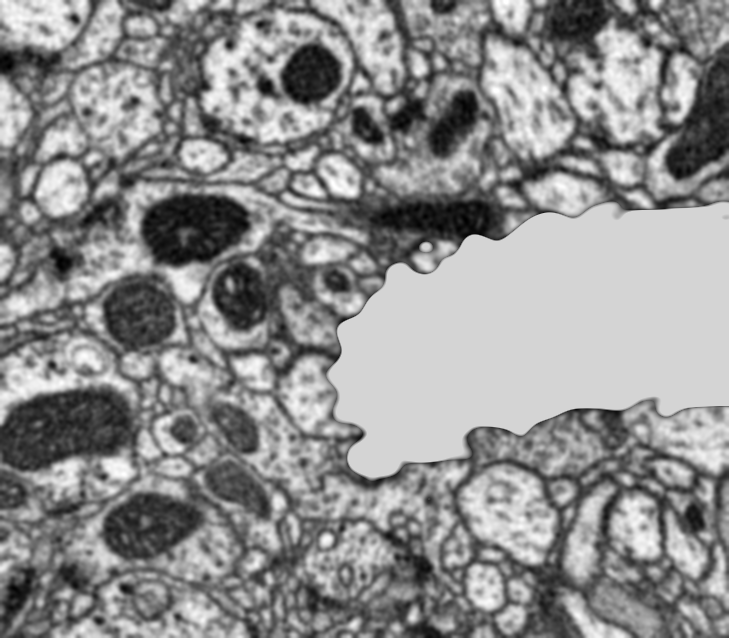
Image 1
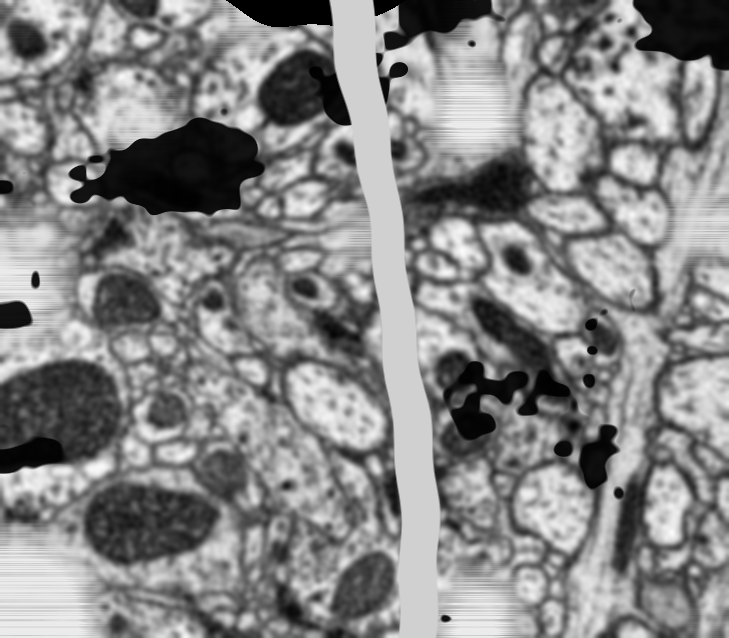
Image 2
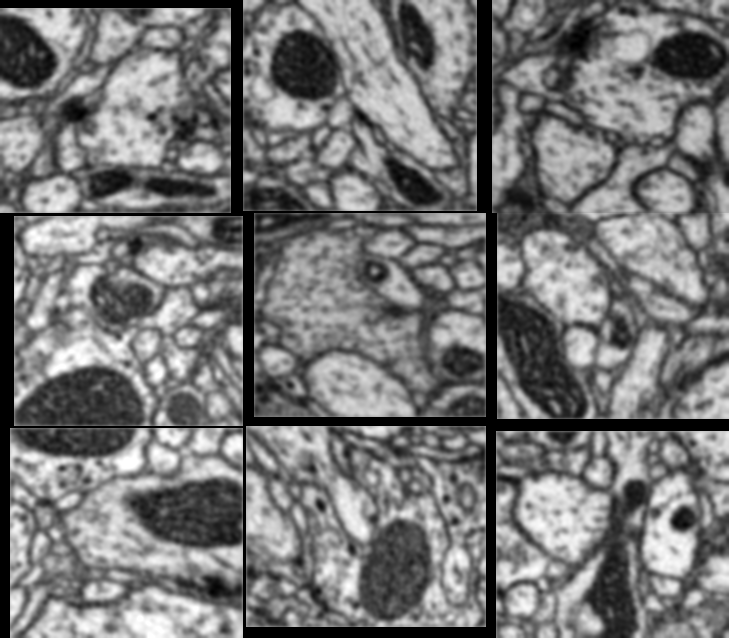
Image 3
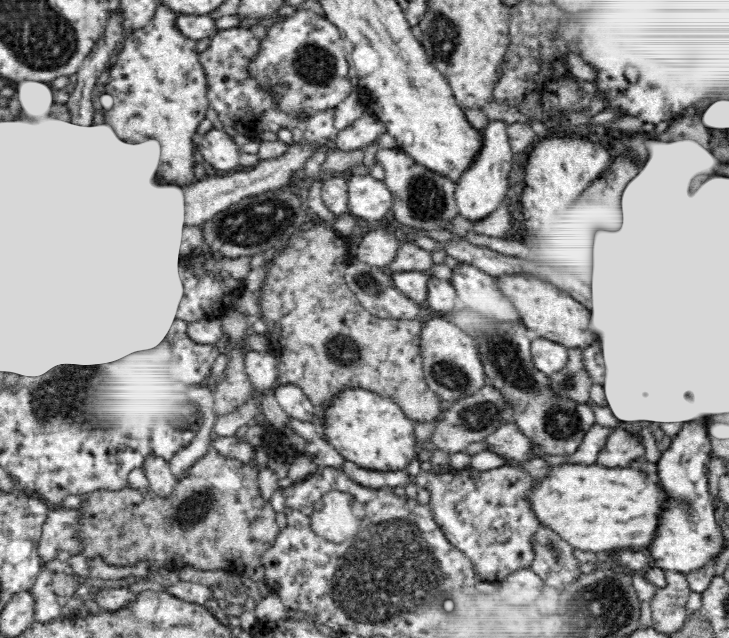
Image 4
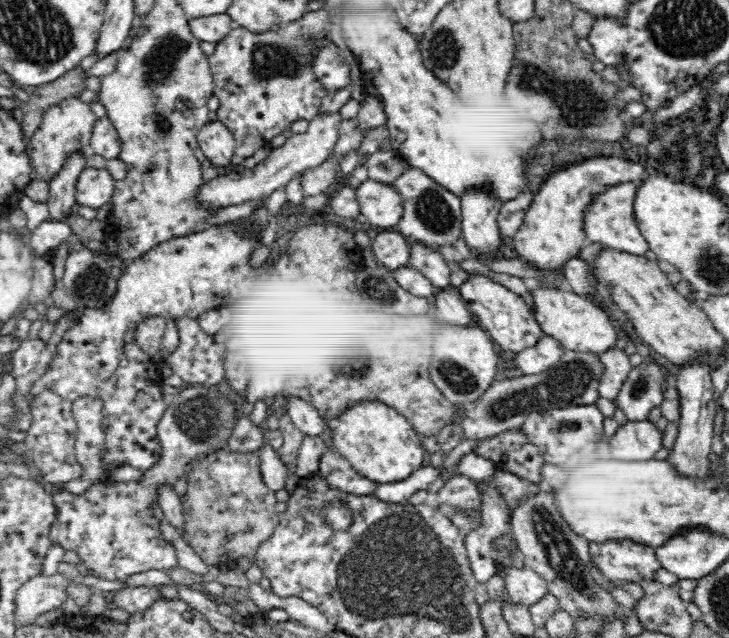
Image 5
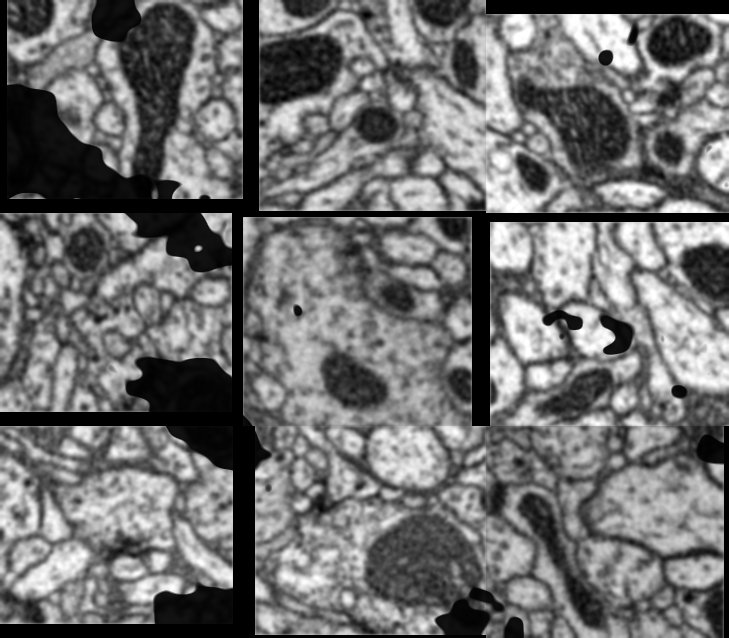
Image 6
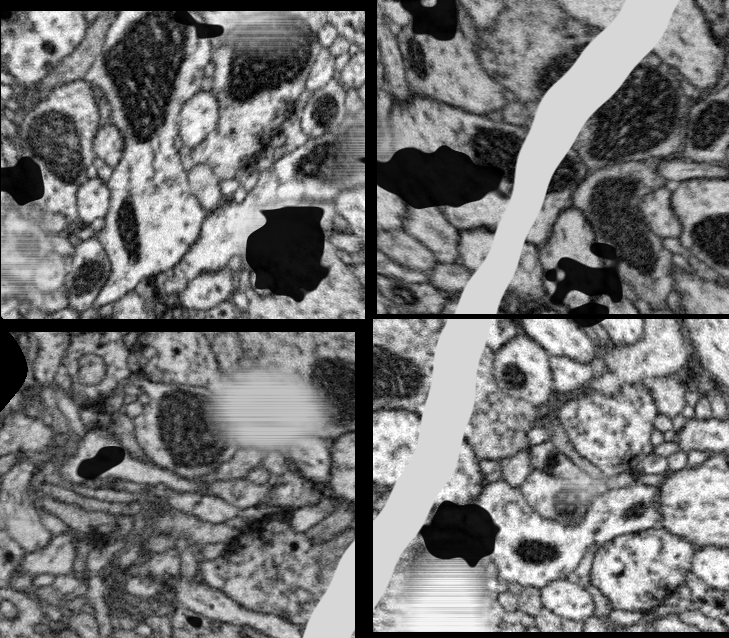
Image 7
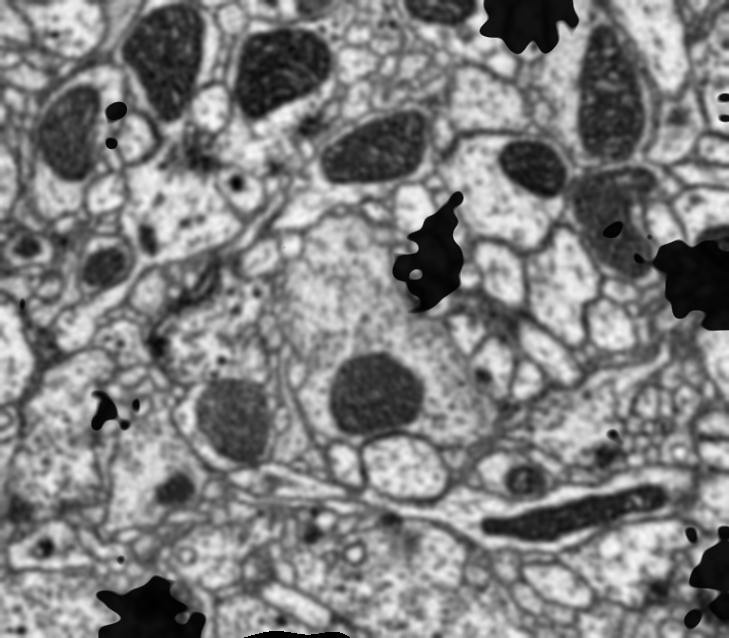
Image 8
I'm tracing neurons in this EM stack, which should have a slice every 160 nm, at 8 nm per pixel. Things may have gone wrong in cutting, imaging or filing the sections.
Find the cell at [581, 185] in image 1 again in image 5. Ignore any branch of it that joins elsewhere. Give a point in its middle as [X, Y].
[690, 228]

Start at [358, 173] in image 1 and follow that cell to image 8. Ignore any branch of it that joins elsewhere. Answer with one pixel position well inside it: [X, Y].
[415, 212]

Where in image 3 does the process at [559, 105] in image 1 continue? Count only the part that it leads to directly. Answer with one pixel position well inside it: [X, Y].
[576, 158]

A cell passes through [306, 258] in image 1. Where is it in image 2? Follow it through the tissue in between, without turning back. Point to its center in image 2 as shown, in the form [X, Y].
[294, 261]

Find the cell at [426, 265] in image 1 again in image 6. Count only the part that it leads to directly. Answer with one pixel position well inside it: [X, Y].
[526, 325]

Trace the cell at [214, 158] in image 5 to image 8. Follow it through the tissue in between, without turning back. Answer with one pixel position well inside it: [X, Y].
[211, 107]

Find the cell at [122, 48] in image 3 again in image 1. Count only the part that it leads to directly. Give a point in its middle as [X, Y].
[106, 29]

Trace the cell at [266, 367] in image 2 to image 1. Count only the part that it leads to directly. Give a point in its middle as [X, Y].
[257, 373]

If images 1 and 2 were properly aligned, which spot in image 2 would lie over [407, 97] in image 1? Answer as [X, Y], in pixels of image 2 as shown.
[425, 108]

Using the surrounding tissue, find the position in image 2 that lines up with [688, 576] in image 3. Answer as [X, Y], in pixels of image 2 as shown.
[695, 555]

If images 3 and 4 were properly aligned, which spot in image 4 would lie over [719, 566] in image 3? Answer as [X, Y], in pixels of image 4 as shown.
[724, 556]

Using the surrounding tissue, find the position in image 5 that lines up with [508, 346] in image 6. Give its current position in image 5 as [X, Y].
[490, 337]

